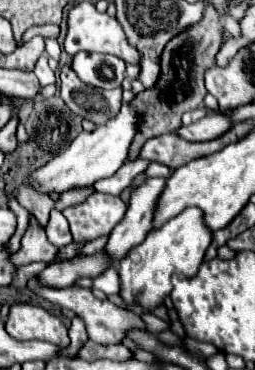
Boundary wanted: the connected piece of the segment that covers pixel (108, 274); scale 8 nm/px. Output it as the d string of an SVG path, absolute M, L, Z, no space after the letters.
M111 266L103 274L100 274L93 279L93 286L91 290L99 289L107 296L111 294L119 294L121 286L119 286L119 272L117 266Z

